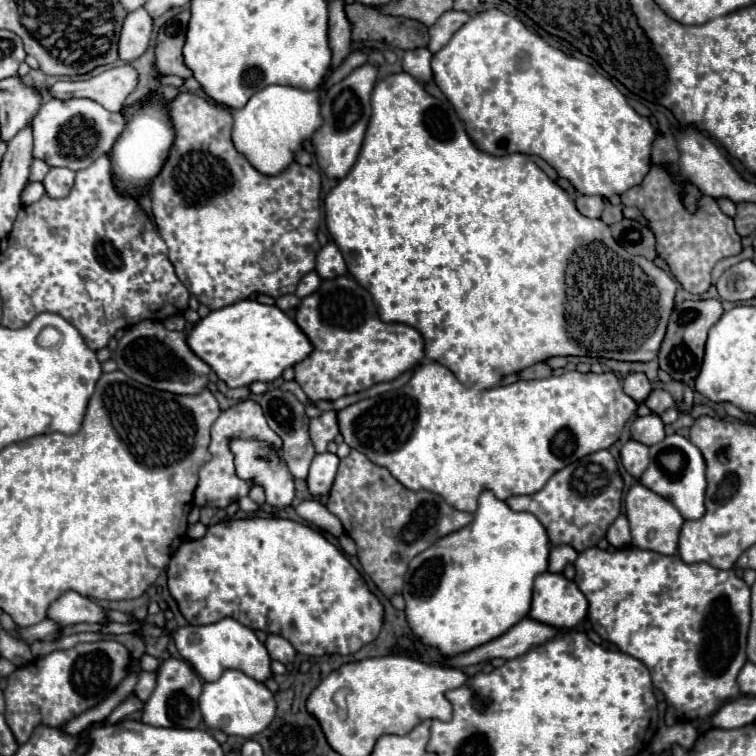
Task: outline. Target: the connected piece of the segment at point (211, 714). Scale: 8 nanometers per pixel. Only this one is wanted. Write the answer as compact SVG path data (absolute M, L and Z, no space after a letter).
M226 670L220 680L206 682L200 696L200 710L208 728L218 728L226 734L250 738L262 732L276 716L274 694L258 680L240 670Z

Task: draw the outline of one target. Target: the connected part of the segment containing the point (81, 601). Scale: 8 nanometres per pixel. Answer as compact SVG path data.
M66 592L48 610L48 618L56 620L60 626L72 626L80 622L96 624L108 620L108 610L94 600L88 600L76 592Z

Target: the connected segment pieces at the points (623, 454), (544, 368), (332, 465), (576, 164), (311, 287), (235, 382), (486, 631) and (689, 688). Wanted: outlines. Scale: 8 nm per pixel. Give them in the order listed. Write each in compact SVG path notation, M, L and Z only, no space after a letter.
M628 440L620 450L620 460L626 472L630 472L634 478L640 478L648 468L648 446L636 440Z
M546 362L534 364L534 366L520 372L522 380L540 380L540 378L548 378L548 376L552 376L552 368Z
M324 452L324 454L316 454L312 464L310 464L310 472L308 472L308 492L312 496L326 496L332 488L336 470L338 470L338 456Z
M500 10L472 16L452 40L432 56L432 74L436 86L464 122L472 142L486 154L506 156L522 152L540 156L560 178L568 180L578 194L600 194L604 198L638 186L650 170L654 128L648 118L638 116L628 106L611 79L600 76L590 64L552 48L514 16Z
M308 272L308 276L304 276L304 278L300 280L300 284L298 284L298 288L296 288L296 296L298 296L298 298L304 298L304 296L316 292L318 286L320 286L320 276L318 276L316 272Z
M240 300L220 310L212 310L206 318L196 322L186 340L192 352L196 352L228 388L242 388L256 380L272 382L284 368L294 366L312 352L308 338L294 320L280 308L256 300Z
M482 492L474 520L420 552L404 576L404 600L412 634L452 658L512 628L530 610L534 578L548 568L550 542L530 512L514 512L492 492Z
M628 546L628 548L622 548L622 550L614 550L614 552L606 552L606 550L600 550L600 548L588 548L588 550L578 554L574 566L576 566L574 582L578 584L578 588L588 598L588 618L590 618L594 630L604 640L616 644L622 652L626 652L630 656L636 656L642 664L646 664L646 668L652 674L654 686L664 694L666 702L676 710L680 720L696 722L696 720L708 718L726 700L736 698L740 694L738 684L736 684L736 676L738 676L740 668L746 664L746 634L748 634L748 626L750 626L750 588L746 586L746 582L742 578L738 578L734 574L734 570L718 570L718 568L714 568L710 564L684 564L678 554L664 556L664 554L650 552L650 550L640 550L640 548L634 548L634 546Z

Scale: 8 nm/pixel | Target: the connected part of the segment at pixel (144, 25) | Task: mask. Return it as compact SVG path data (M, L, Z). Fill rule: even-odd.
M138 8L130 12L124 20L120 42L118 42L118 54L122 60L130 62L136 60L144 50L148 48L148 40L152 34L152 18L144 8Z

